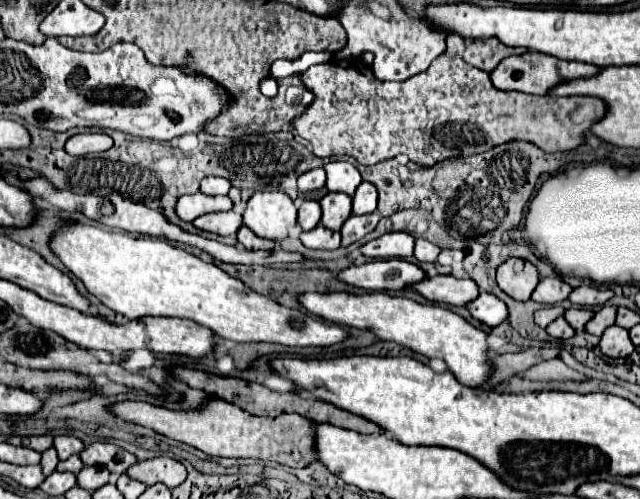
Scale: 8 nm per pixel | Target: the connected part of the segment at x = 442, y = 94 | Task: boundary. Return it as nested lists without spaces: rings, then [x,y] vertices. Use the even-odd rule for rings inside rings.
[[[452,37],[448,41],[448,51],[442,59],[436,59],[426,71],[394,83],[394,81],[378,81],[372,69],[364,69],[362,61],[352,57],[346,61],[330,61],[322,65],[314,65],[306,69],[300,79],[308,91],[314,93],[314,101],[304,109],[302,115],[292,119],[292,129],[312,143],[316,157],[330,155],[350,155],[362,165],[376,165],[378,161],[396,157],[400,153],[408,155],[410,161],[420,165],[436,165],[444,159],[452,157],[470,157],[476,153],[488,151],[488,147],[522,139],[538,145],[546,153],[576,149],[588,131],[602,115],[606,105],[596,97],[538,97],[526,95],[520,91],[502,91],[490,83],[486,71],[470,67],[462,57],[464,41]],[[580,111],[586,111],[586,119],[582,121]]]

